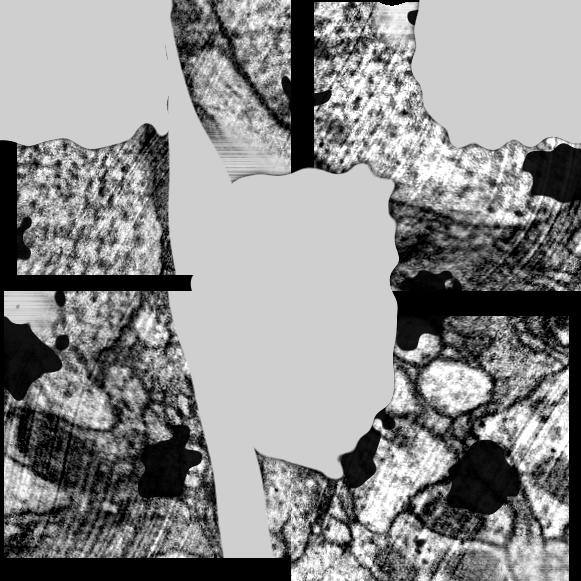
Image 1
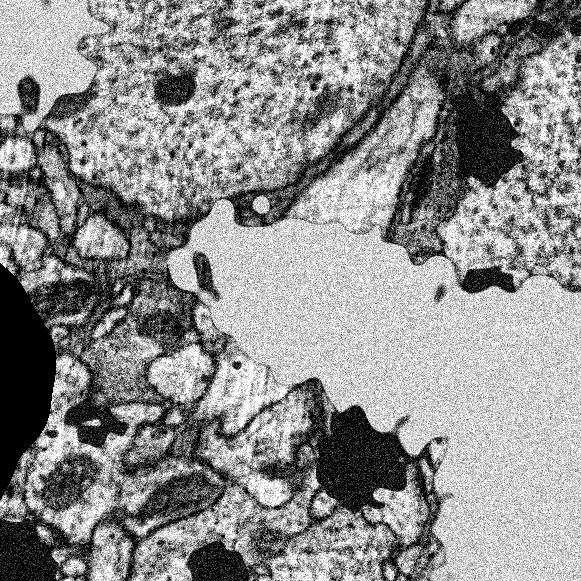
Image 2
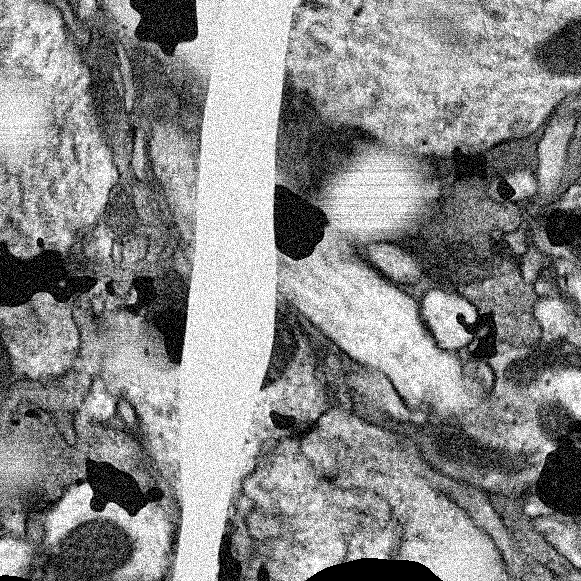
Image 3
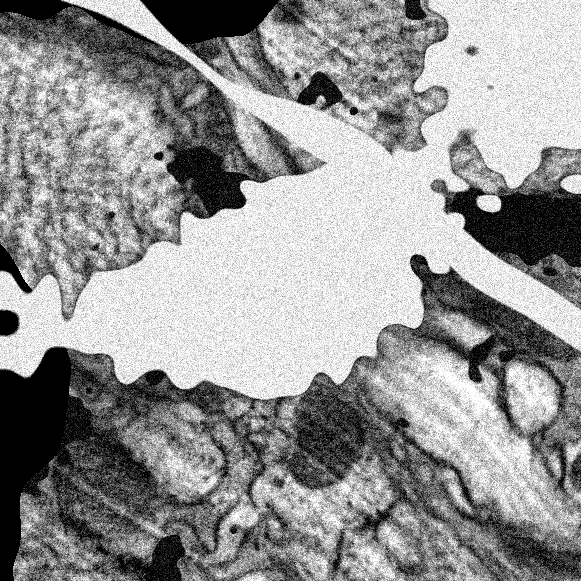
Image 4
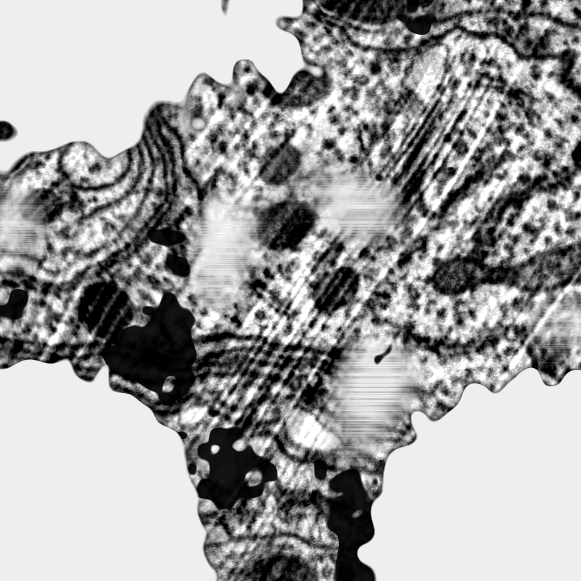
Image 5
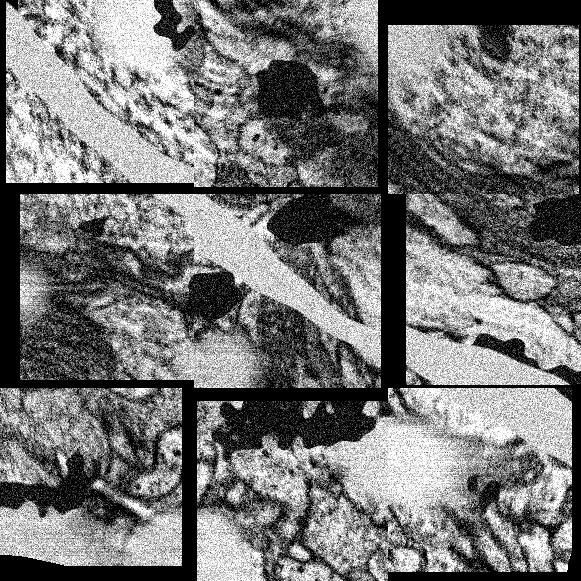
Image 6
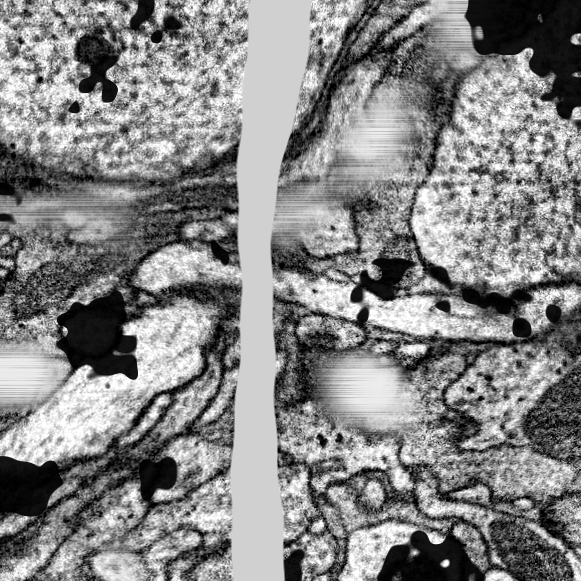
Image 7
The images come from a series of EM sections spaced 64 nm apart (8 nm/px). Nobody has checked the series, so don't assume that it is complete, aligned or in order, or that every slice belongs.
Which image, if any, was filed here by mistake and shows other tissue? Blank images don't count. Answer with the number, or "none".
5

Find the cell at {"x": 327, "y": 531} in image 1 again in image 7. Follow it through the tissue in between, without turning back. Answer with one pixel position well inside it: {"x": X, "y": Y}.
{"x": 190, "y": 464}

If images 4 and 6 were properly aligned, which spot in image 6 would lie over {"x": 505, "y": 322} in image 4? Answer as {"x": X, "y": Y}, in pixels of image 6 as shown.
{"x": 499, "y": 234}

